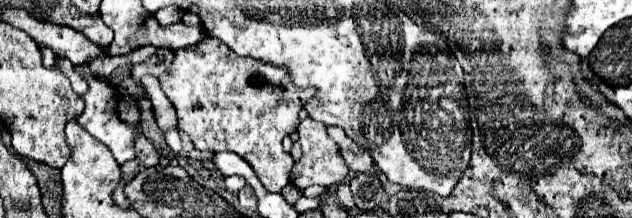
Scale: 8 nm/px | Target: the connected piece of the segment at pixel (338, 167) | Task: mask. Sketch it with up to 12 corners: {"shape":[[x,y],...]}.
{"shape":[[312,118],[298,126],[302,160],[290,182],[334,188],[348,166],[326,126]]}

